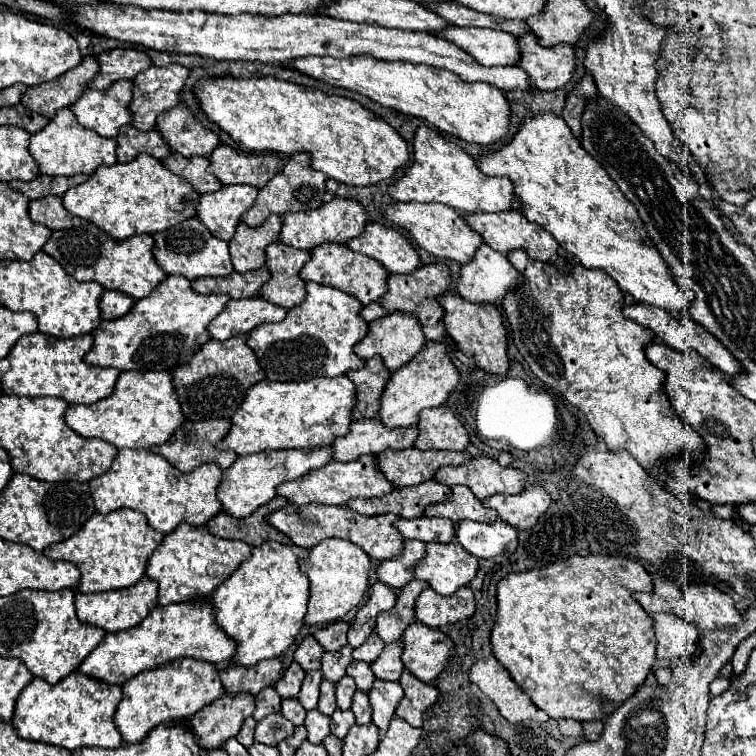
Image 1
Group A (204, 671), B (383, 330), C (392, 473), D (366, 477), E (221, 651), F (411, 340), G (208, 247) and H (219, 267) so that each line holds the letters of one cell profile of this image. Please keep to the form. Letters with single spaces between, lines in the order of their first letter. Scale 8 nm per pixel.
A
B F
C
D
E
G H

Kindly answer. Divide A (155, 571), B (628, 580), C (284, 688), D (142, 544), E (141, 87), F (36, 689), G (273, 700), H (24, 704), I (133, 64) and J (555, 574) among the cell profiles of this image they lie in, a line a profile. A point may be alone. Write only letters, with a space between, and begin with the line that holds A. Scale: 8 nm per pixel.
A
B J
C
D
E
F H
G
I

